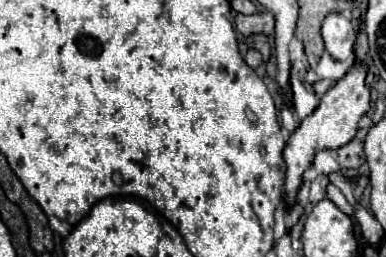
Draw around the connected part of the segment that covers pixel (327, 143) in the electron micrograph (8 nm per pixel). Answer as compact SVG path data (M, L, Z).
M355 61L343 79L339 79L319 101L319 107L313 115L301 121L297 131L289 137L287 147L283 151L285 163L287 163L287 177L285 177L285 189L287 189L287 203L293 205L297 191L301 187L301 175L313 165L313 157L321 149L339 149L341 145L349 143L355 137L359 119L369 111L369 87L365 83L367 77L367 65L363 61Z

